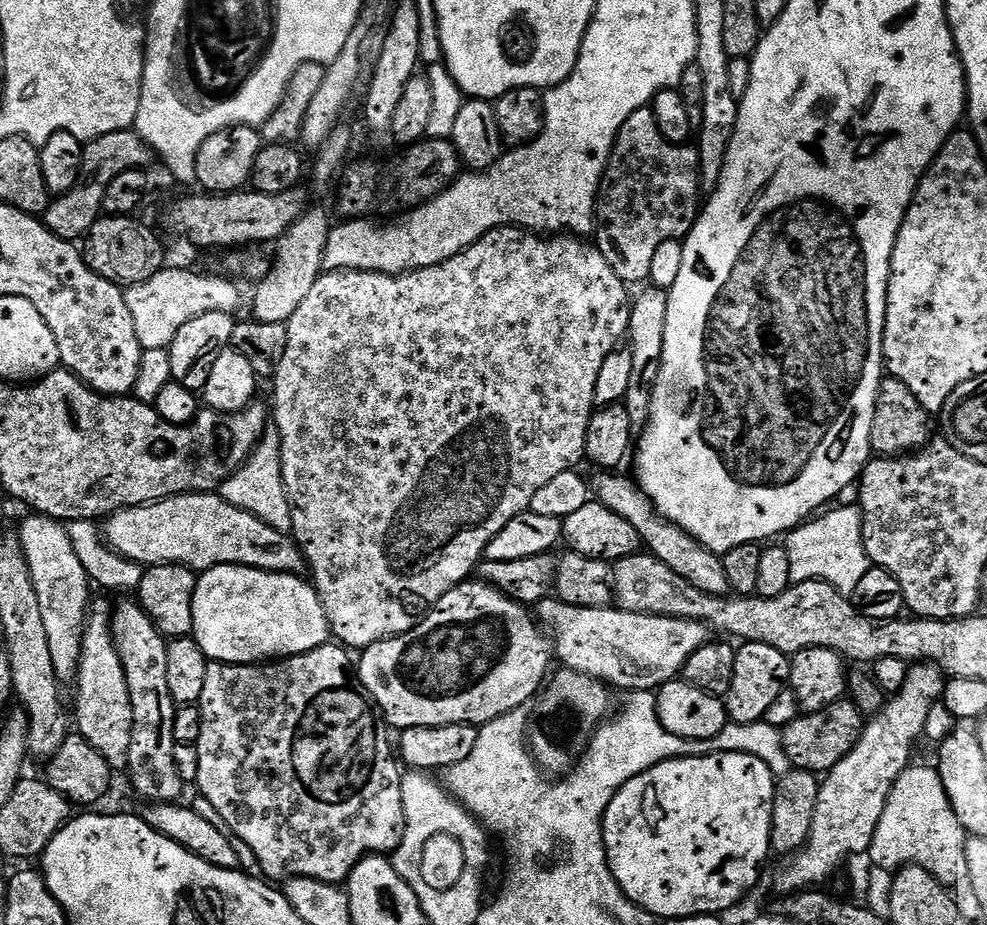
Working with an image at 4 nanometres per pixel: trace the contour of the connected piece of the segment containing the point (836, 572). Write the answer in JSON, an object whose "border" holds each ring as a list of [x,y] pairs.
{"border":[[[856,506],[827,512],[809,519],[787,533],[790,580],[798,584],[807,580],[825,580],[842,595],[851,597],[854,586],[858,586],[862,574],[866,574],[870,566],[864,545],[864,517]]]}

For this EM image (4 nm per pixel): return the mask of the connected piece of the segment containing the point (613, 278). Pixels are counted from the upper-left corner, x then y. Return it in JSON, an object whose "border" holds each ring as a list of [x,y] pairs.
{"border":[[[505,226],[496,228],[493,232],[487,232],[481,240],[471,244],[465,252],[460,252],[454,258],[429,268],[419,268],[398,276],[391,276],[385,272],[359,272],[347,268],[344,272],[325,271],[318,278],[318,282],[314,282],[310,294],[306,294],[305,300],[298,305],[298,310],[294,310],[294,314],[288,319],[286,354],[278,365],[275,376],[271,377],[270,380],[270,384],[272,384],[272,412],[276,415],[276,428],[280,431],[278,433],[280,473],[284,479],[284,489],[290,502],[291,535],[300,545],[300,550],[304,553],[304,559],[310,572],[312,568],[311,583],[320,595],[320,601],[326,610],[331,635],[341,645],[352,650],[363,650],[374,642],[389,640],[392,636],[401,636],[414,630],[418,621],[427,616],[435,608],[437,602],[477,571],[478,565],[485,559],[484,551],[488,543],[494,538],[494,534],[498,534],[498,530],[502,530],[502,526],[506,526],[506,522],[510,522],[515,516],[521,516],[523,512],[529,511],[534,494],[538,494],[538,490],[542,490],[542,486],[546,486],[546,482],[550,482],[550,478],[558,478],[558,474],[573,471],[577,467],[576,463],[585,459],[586,430],[590,426],[592,413],[597,407],[595,387],[598,374],[607,356],[614,352],[621,341],[627,337],[631,313],[629,285],[620,280],[618,274],[614,274],[610,262],[606,262],[606,258],[595,243],[571,234],[537,234],[535,231],[525,230],[519,226]]]}

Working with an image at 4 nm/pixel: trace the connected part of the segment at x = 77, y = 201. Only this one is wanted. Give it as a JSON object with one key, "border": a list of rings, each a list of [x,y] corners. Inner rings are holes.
{"border":[[[135,130],[102,134],[96,140],[87,141],[84,144],[84,165],[78,182],[66,195],[55,197],[49,203],[47,213],[42,220],[45,227],[60,239],[83,241],[104,211],[103,199],[114,178],[127,171],[147,169],[152,156],[154,156],[153,149],[149,148],[148,143]]]}

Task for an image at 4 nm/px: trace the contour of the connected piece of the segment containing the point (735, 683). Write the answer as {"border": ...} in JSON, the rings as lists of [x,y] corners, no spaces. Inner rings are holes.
{"border":[[[744,642],[736,648],[734,658],[734,678],[730,681],[730,690],[722,697],[724,709],[733,725],[747,726],[765,719],[768,711],[780,700],[783,692],[790,688],[790,670],[792,662],[789,653],[774,650],[766,642]]]}

